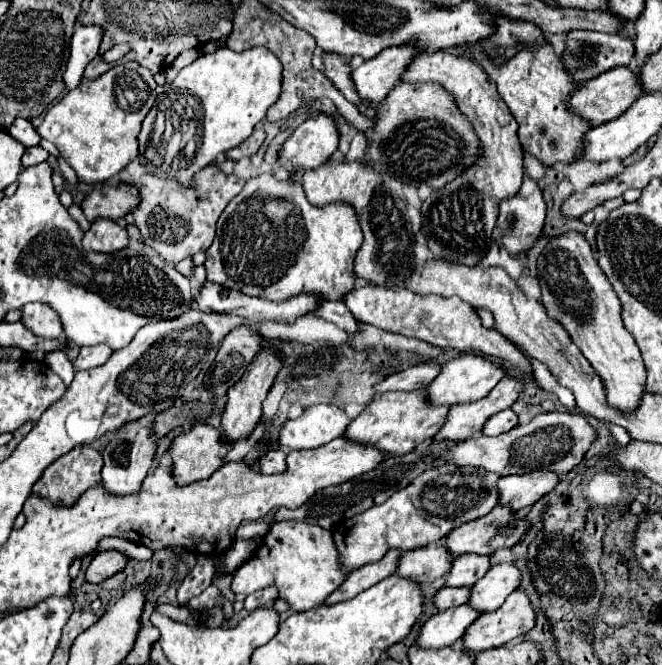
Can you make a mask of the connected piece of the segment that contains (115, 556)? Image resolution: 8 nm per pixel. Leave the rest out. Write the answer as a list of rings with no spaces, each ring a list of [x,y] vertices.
[[[99,551],[89,567],[85,569],[85,581],[87,583],[99,583],[107,577],[111,577],[113,573],[117,573],[119,569],[123,569],[127,563],[127,557],[119,551]]]

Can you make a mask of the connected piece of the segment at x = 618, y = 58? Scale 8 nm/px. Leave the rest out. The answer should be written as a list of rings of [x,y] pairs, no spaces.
[[[569,31],[565,33],[565,49],[561,55],[565,71],[573,77],[575,83],[589,81],[613,67],[629,65],[635,55],[635,47],[631,39],[621,39],[619,35],[603,35],[597,31]]]

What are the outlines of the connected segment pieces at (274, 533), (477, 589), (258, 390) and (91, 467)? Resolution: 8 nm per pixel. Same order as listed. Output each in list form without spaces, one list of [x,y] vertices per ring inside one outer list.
[[[281,521],[271,525],[255,555],[233,573],[231,591],[251,595],[259,589],[277,587],[279,599],[285,601],[293,611],[309,611],[319,607],[323,599],[343,583],[345,575],[347,573],[339,567],[331,531],[319,525]]]
[[[501,563],[497,567],[491,567],[483,579],[479,579],[469,591],[467,605],[475,611],[493,611],[507,599],[509,593],[513,593],[519,585],[519,569],[511,563]]]
[[[265,349],[259,353],[257,359],[253,359],[253,363],[247,367],[247,371],[243,373],[243,377],[233,385],[229,387],[227,391],[227,405],[225,405],[225,411],[221,415],[221,429],[223,429],[223,443],[235,443],[239,439],[245,439],[253,433],[255,425],[259,423],[261,419],[261,403],[265,401],[271,385],[273,385],[273,379],[279,371],[279,359],[277,355],[271,351],[271,349]]]
[[[73,447],[69,453],[61,455],[55,463],[51,463],[43,471],[43,475],[33,485],[31,495],[47,499],[53,505],[71,507],[71,505],[77,503],[81,493],[85,493],[87,489],[101,483],[101,467],[103,467],[103,459],[101,459],[101,453],[97,449],[93,449],[93,447]]]

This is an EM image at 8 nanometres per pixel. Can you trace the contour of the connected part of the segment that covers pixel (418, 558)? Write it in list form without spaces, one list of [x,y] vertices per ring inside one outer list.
[[[431,545],[401,553],[401,559],[397,563],[397,575],[423,585],[445,577],[449,573],[449,567],[449,553],[443,551],[443,545]]]

